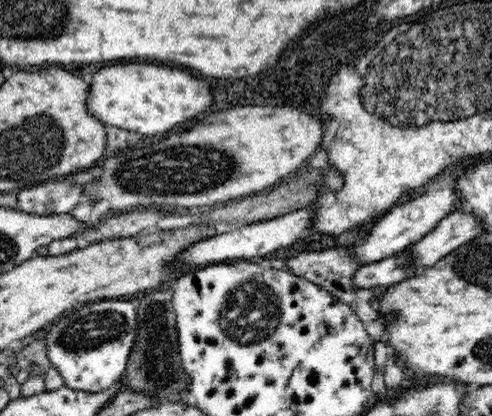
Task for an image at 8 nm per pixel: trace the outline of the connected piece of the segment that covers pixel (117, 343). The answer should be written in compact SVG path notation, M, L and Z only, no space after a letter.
M124 299L84 304L72 315L55 320L46 330L50 365L64 378L66 386L90 393L107 390L124 375L130 351L136 342L136 308Z

